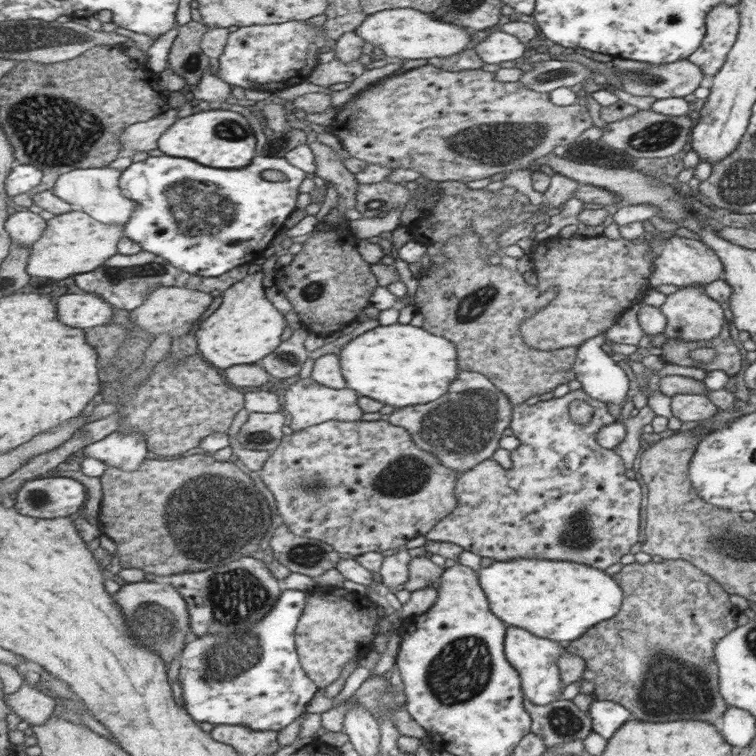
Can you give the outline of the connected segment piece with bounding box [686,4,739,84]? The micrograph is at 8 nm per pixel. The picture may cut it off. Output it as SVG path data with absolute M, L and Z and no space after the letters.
M719 4L705 15L705 33L699 47L686 59L699 67L704 74L704 84L719 72L727 51L735 42L739 28L738 9Z

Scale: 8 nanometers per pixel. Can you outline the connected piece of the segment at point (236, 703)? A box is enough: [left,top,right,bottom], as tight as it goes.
[177,588,317,731]

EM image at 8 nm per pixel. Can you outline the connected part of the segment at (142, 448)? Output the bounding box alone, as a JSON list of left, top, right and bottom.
[78,430,149,472]

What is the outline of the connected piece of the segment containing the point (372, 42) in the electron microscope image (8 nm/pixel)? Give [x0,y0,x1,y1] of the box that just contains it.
[353,8,469,60]

